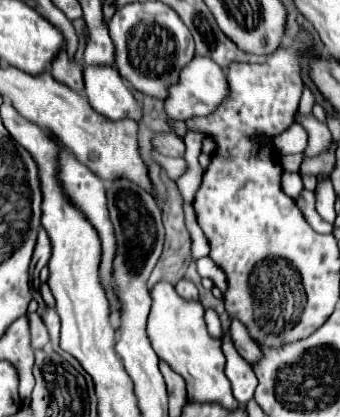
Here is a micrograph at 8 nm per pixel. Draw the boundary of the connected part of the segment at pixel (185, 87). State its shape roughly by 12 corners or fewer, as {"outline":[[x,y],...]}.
{"outline":[[195,56],[167,88],[175,120],[205,116],[227,96],[225,72]]}

